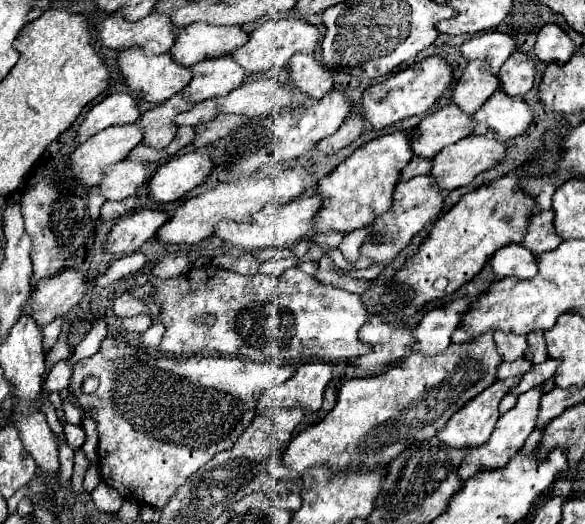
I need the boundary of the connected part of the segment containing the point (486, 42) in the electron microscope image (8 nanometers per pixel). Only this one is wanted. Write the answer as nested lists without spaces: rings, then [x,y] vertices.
[[[486,32],[482,36],[474,36],[468,42],[462,44],[462,56],[472,62],[472,60],[486,60],[492,68],[494,74],[498,74],[500,66],[504,60],[516,50],[516,38],[504,32]]]

